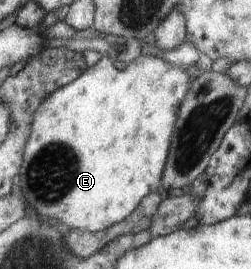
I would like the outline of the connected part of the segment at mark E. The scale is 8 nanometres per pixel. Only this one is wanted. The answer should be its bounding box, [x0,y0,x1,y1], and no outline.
[18,54,191,232]

